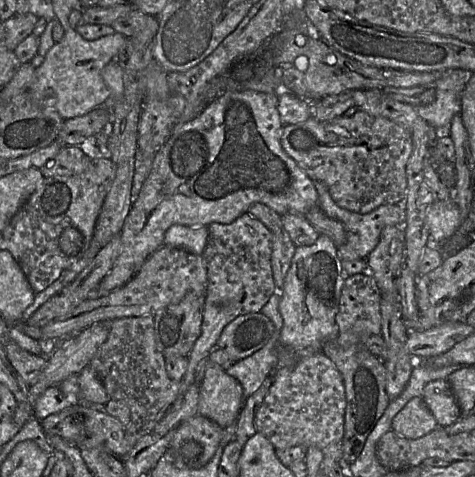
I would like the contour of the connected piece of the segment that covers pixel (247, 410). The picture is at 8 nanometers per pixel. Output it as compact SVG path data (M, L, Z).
M268 376L262 385L248 398L245 399L239 417L236 421L236 439L243 447L246 442L257 432L254 419L271 386L271 376Z

